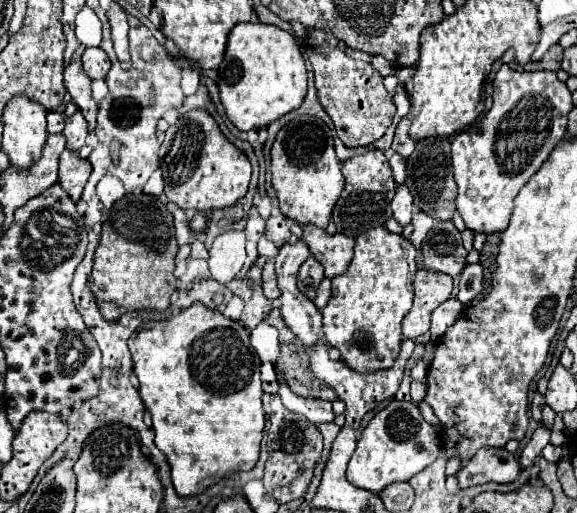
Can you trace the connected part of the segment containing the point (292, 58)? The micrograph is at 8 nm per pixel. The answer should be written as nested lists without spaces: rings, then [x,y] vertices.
[[[260,21],[238,23],[230,31],[218,77],[220,101],[228,119],[240,131],[268,127],[278,117],[298,109],[306,95],[306,67],[300,45],[288,31]]]

